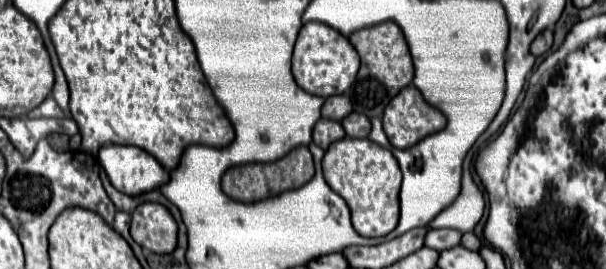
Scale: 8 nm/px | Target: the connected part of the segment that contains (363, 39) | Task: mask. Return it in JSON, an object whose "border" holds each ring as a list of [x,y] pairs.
{"border":[[[384,21],[360,31],[354,31],[350,37],[350,43],[360,55],[360,71],[354,81],[354,85],[348,89],[348,97],[352,99],[354,111],[366,115],[366,117],[382,117],[382,109],[390,103],[390,99],[412,83],[414,67],[408,43],[400,31],[400,27],[394,21]]]}

